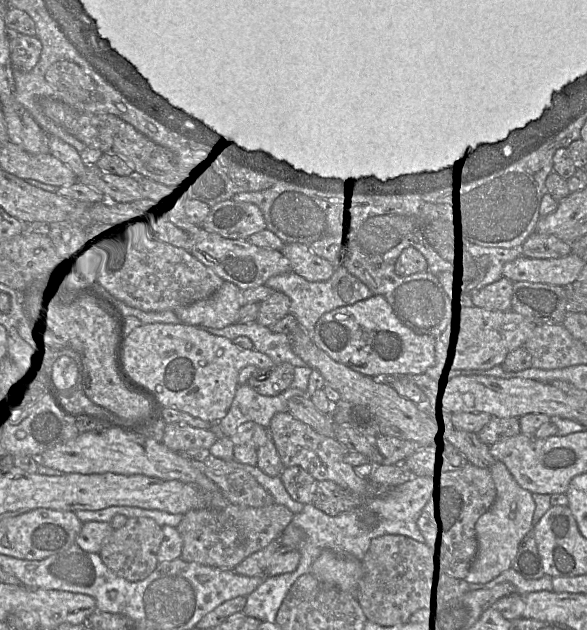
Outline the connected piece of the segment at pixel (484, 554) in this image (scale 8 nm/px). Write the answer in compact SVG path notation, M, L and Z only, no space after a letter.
M498 461L494 466L491 467L494 478L497 483L499 496L492 508L487 511L479 521L479 534L481 540L481 552L472 573L468 576L468 580L471 583L486 583L502 572L512 567L513 561L518 551L518 547L524 536L533 529L533 516L536 508L536 503L533 498L533 493L521 487L507 466Z

